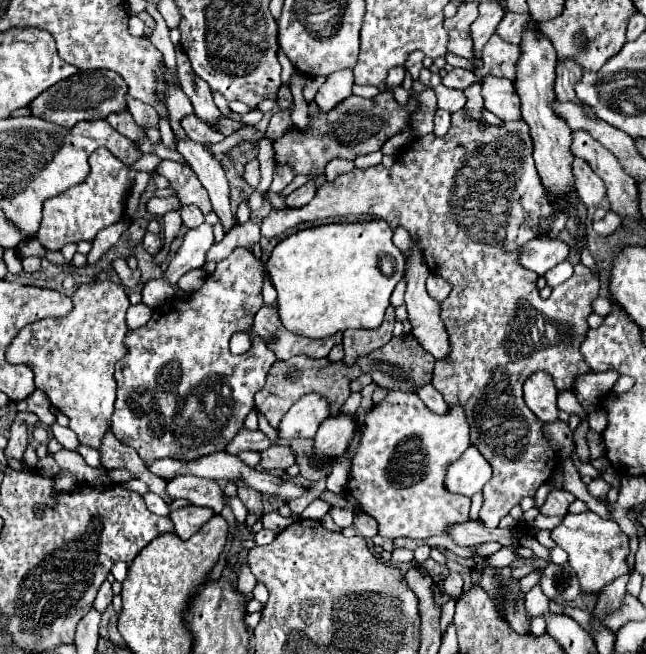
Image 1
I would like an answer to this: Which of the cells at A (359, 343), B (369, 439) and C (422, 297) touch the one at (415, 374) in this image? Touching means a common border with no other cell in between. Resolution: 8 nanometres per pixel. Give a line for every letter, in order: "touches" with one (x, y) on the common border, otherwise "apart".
A: touches (374, 350)
B: touches (403, 391)
C: touches (422, 347)

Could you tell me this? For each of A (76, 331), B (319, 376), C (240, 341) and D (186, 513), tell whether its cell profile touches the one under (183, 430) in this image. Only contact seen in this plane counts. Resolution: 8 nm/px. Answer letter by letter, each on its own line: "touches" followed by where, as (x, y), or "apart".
A: touches (114, 378)
B: touches (262, 385)
C: touches (244, 351)
D: apart

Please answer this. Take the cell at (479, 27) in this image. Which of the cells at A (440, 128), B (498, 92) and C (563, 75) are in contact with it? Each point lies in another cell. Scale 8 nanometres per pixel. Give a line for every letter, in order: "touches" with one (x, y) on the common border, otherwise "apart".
A: apart
B: apart
C: apart

